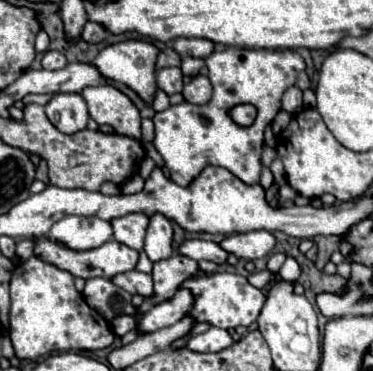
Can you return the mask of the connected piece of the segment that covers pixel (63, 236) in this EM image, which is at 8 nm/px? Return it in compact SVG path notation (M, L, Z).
M65 216L51 226L47 238L71 250L91 250L113 238L111 222L95 216Z

